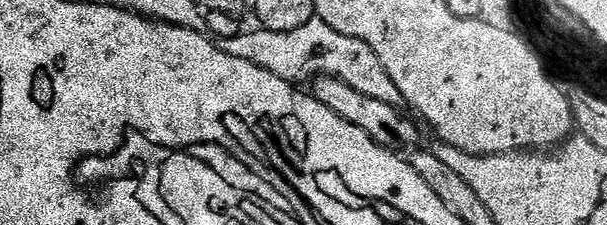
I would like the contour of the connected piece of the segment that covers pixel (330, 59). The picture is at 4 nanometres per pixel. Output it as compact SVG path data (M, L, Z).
M312 18L302 24L302 28L294 28L294 32L255 29L249 34L247 31L233 38L219 39L218 45L230 56L250 60L250 64L258 64L258 68L266 68L266 72L293 84L304 84L300 82L307 83L321 76L334 76L338 80L346 80L350 88L358 88L362 96L370 96L373 100L382 100L398 107L405 105L402 92L398 92L398 84L390 80L390 72L382 68L382 60L378 60L374 48L362 40L354 40L354 36L342 36L342 32L334 32L334 28L330 28L330 24L321 18Z

